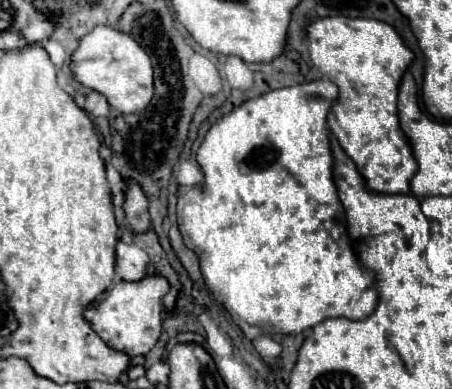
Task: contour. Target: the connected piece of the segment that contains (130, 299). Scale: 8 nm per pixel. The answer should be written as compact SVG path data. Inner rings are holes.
M147 275L141 281L119 281L105 291L95 305L95 315L89 321L91 329L115 351L129 357L145 355L153 349L161 333L161 319L165 313L163 297L171 291L171 285L161 275Z

